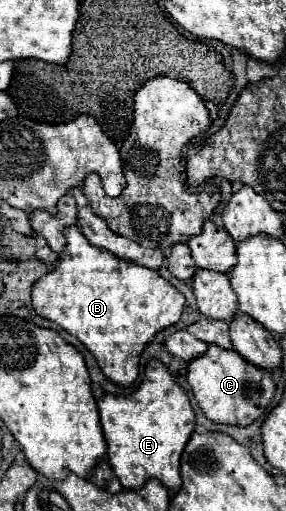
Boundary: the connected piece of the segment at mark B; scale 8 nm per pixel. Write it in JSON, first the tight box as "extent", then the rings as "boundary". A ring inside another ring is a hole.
{"extent":[32,226,186,386],"boundary":[[[78,226],[66,228],[66,240],[68,244],[64,250],[64,258],[58,260],[56,270],[38,280],[38,284],[34,284],[32,308],[42,318],[56,322],[68,334],[76,336],[92,352],[108,380],[118,386],[130,386],[138,376],[138,362],[144,348],[154,340],[160,330],[180,322],[186,298],[158,272],[142,268],[138,264],[126,264],[126,260],[114,260],[114,256],[106,256],[106,252],[90,248]]]}

